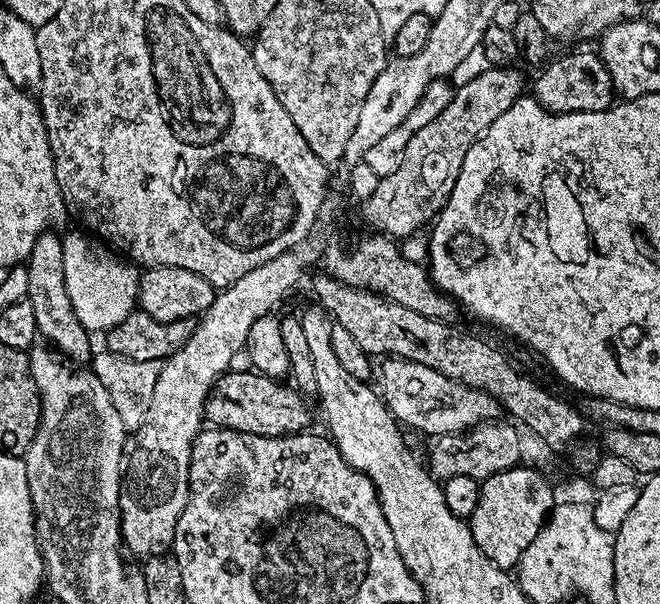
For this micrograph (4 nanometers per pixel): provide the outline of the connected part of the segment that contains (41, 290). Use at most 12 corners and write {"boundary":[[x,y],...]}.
{"boundary":[[49,230],[26,267],[38,333],[84,366],[93,337],[78,322],[62,270],[63,239]]}

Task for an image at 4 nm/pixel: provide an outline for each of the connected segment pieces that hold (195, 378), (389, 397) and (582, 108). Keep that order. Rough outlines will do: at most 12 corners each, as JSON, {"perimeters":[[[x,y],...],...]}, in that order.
{"perimeters":[[[311,254],[219,289],[120,459],[120,539],[171,545],[217,378]],[[388,358],[378,391],[431,438],[501,419],[489,392],[422,362]],[[592,52],[549,59],[531,95],[547,112],[604,112],[610,70]]]}

